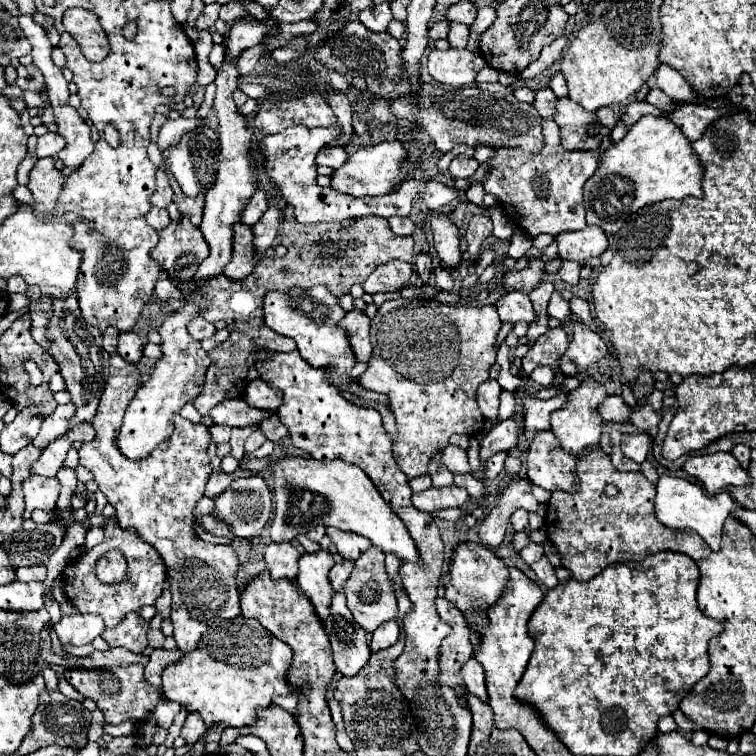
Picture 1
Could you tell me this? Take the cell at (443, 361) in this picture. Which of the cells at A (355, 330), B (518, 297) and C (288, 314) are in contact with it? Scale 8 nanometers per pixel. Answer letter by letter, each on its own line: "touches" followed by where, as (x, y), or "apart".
A: touches (370, 340)
B: touches (497, 313)
C: touches (375, 391)

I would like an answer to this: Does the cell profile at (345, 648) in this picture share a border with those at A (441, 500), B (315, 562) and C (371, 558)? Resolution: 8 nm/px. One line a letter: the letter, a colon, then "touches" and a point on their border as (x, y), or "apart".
A: apart
B: touches (328, 607)
C: touches (351, 612)

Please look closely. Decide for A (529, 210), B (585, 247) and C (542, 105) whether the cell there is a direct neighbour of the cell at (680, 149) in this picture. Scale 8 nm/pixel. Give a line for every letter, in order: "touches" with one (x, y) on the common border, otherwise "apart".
A: touches (583, 190)
B: touches (598, 226)
C: apart

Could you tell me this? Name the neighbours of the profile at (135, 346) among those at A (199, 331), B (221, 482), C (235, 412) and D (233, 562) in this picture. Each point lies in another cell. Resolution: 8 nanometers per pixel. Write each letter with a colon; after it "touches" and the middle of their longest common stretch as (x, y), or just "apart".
A: apart
B: apart
C: apart
D: touches (124, 358)

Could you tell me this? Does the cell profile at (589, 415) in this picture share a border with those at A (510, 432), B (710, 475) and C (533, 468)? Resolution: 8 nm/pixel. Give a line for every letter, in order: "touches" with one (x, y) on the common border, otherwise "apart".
A: apart
B: apart
C: touches (560, 446)

